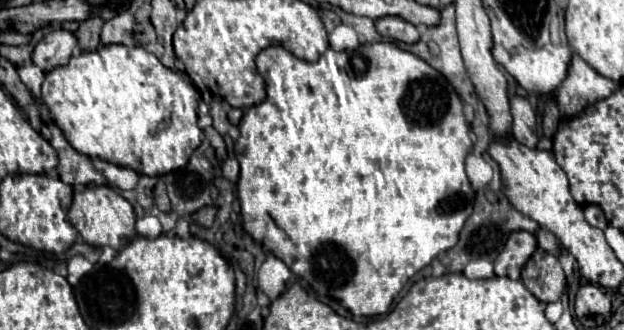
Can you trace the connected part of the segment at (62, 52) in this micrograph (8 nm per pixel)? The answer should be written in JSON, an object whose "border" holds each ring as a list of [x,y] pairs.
{"border":[[[65,29],[51,31],[35,45],[31,53],[31,61],[47,73],[55,67],[65,65],[71,59],[75,45],[77,45],[77,37],[71,31]]]}

